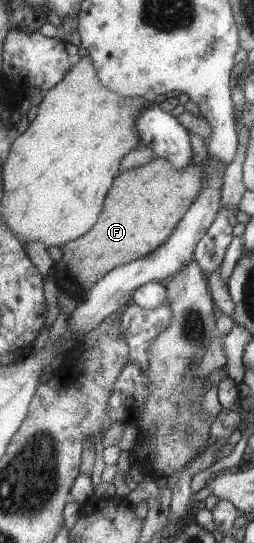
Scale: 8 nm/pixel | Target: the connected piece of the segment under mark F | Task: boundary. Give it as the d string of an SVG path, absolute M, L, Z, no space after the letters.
M155 157L142 166L119 172L92 228L60 247L62 255L54 262L56 270L62 270L64 264L72 282L86 294L112 269L142 258L162 245L199 196L203 182L204 173L196 160L184 166L184 170L176 170L168 159Z

